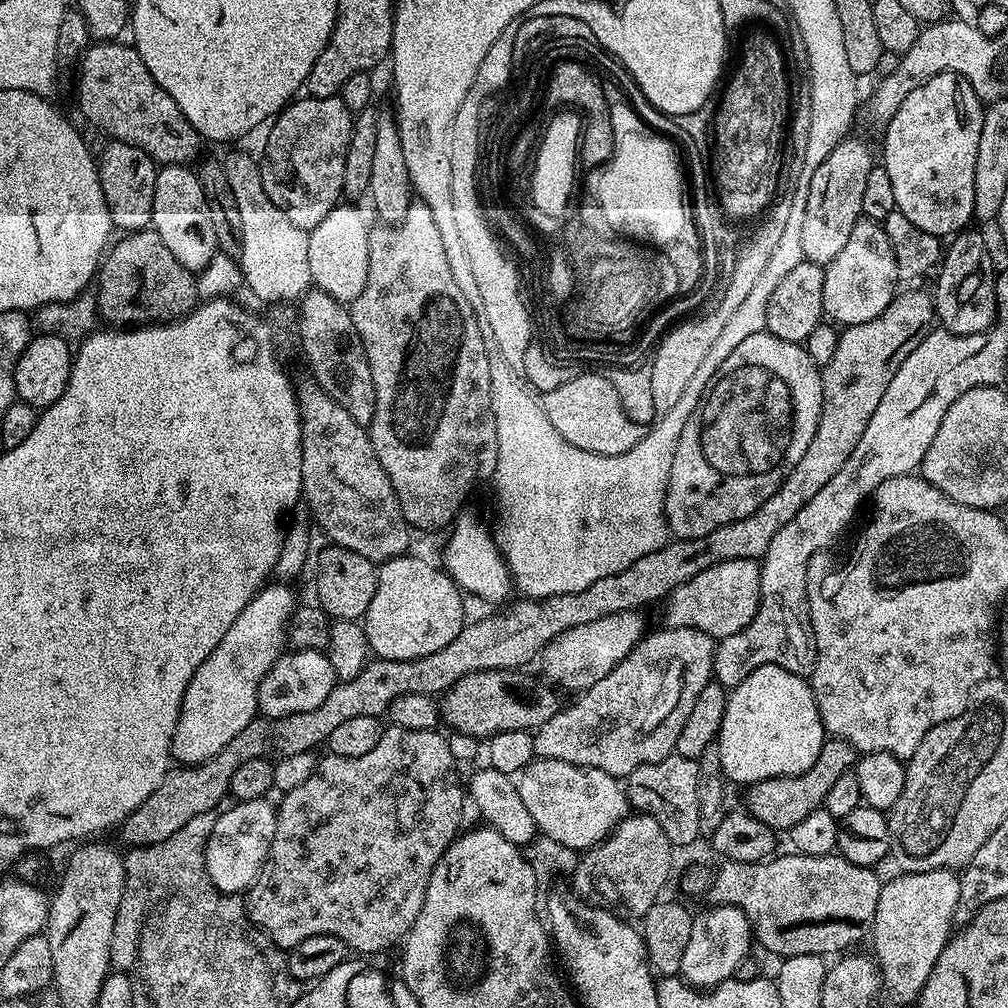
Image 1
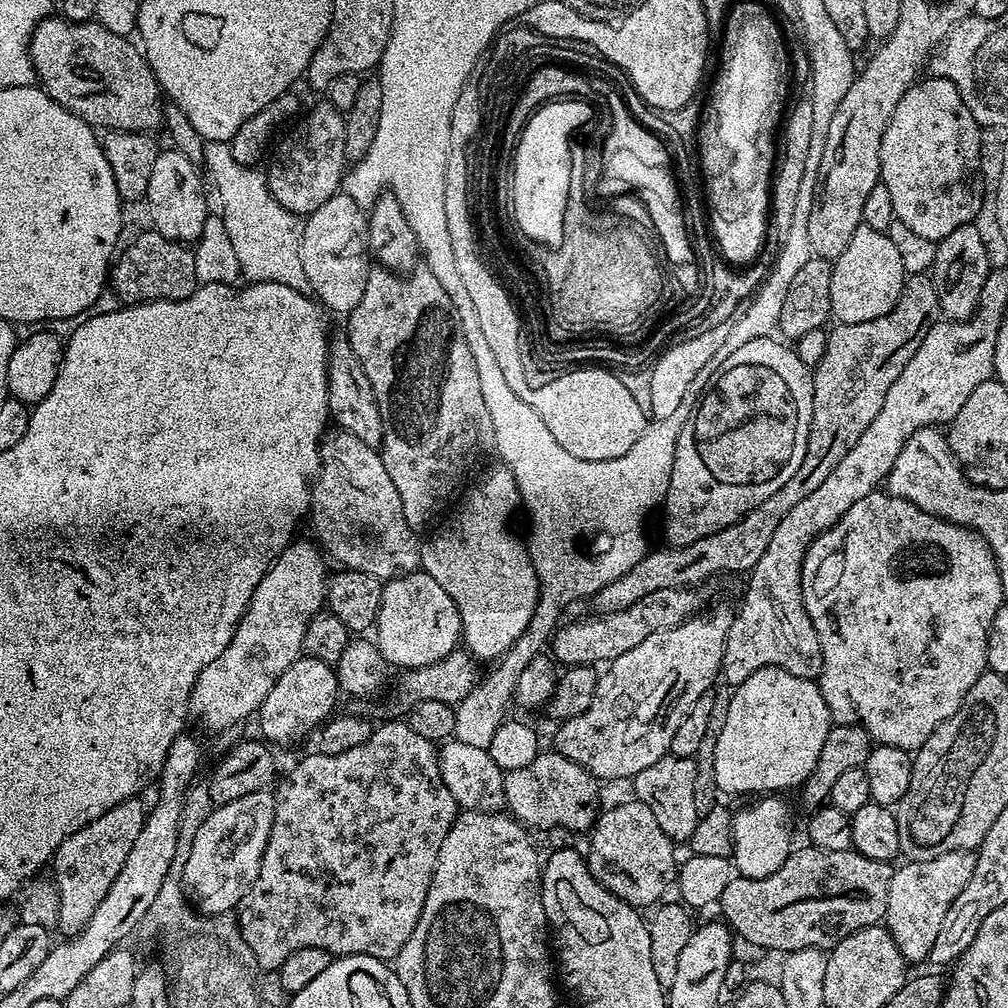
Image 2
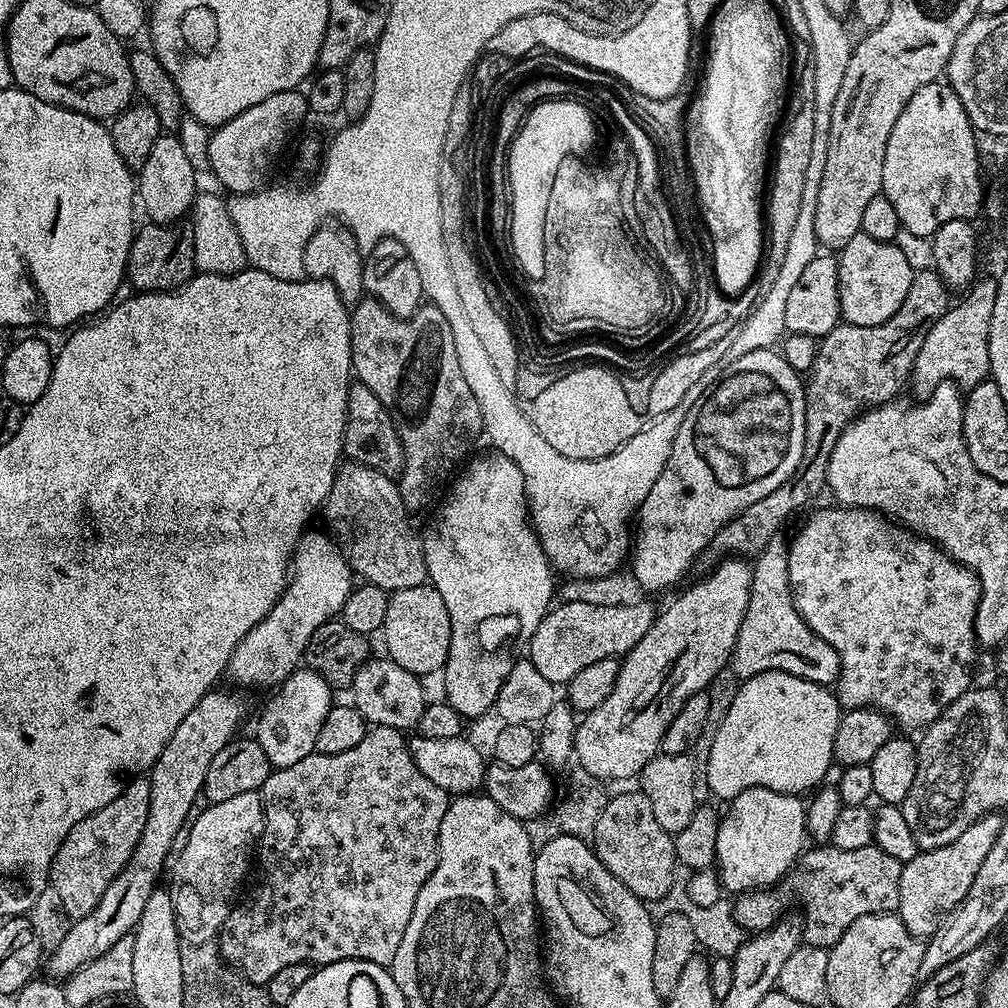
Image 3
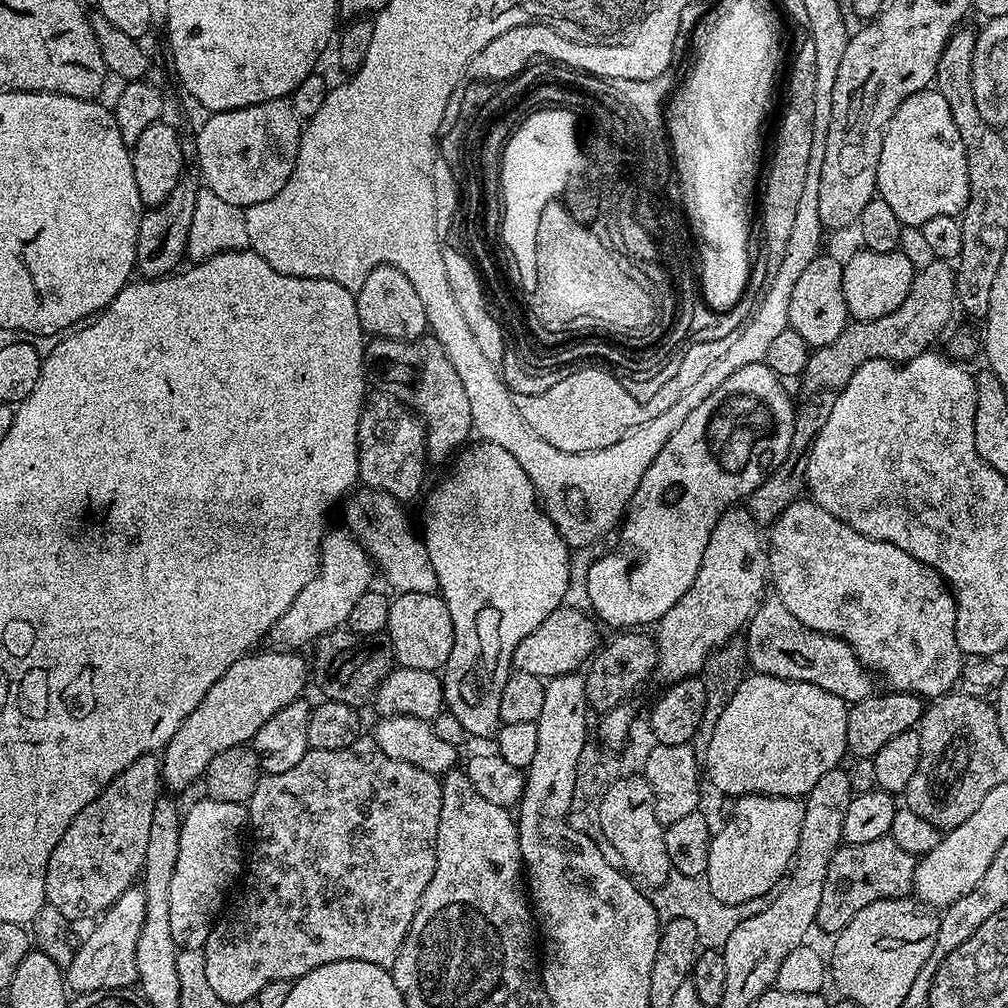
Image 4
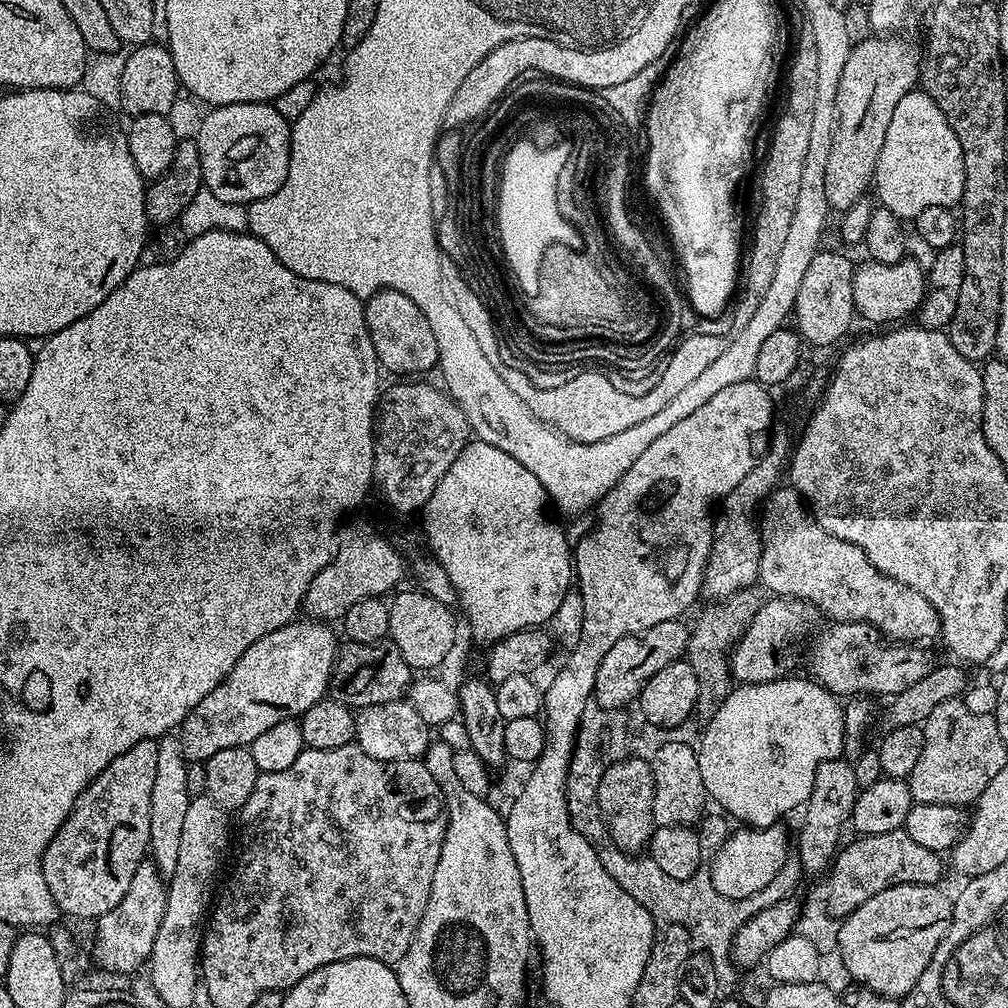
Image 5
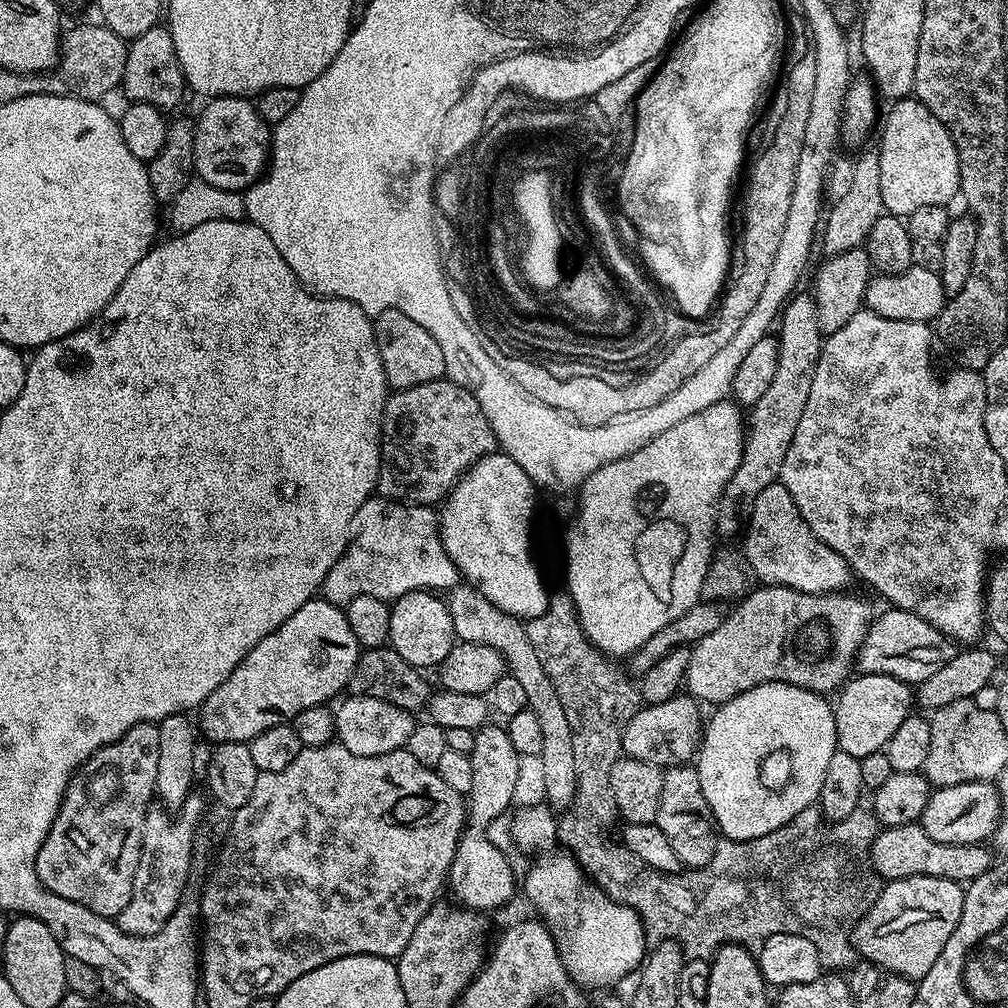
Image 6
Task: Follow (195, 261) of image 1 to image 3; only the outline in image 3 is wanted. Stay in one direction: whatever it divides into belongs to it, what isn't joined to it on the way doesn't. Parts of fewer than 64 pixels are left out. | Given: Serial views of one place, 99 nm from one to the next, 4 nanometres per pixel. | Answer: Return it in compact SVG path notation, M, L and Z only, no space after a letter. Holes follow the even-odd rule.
M162 134L150 149L150 158L146 158L143 168L138 172L138 200L144 203L144 212L153 224L175 225L189 215L192 204L196 201L197 165L182 150L179 135Z

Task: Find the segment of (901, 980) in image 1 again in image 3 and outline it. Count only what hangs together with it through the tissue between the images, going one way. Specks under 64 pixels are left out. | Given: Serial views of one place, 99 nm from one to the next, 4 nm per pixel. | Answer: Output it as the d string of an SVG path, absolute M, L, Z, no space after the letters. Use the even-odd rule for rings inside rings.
M999 815L983 816L965 832L958 834L954 842L941 848L917 851L916 857L904 864L896 912L910 934L930 938L936 933L941 922L964 901L970 886L974 886L978 866L982 866L986 854L990 854L990 846L994 846L994 838L998 838L1001 830Z

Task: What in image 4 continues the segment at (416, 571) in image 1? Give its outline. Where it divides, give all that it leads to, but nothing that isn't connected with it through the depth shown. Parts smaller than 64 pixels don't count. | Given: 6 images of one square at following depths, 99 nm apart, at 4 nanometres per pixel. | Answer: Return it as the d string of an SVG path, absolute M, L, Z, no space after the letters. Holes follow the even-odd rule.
M399 593L390 603L390 618L386 629L386 638L392 644L395 663L401 668L414 670L430 670L436 672L443 669L450 658L450 650L454 642L454 622L450 622L450 610L444 597L430 594Z

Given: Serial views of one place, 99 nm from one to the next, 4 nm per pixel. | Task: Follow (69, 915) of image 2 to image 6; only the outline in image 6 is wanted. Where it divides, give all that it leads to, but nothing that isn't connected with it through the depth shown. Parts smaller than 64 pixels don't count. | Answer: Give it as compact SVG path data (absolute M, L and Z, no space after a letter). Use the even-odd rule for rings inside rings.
M158 723L130 726L122 738L102 746L72 775L58 814L38 850L36 873L47 892L94 910L94 914L115 918L130 902L134 874L140 861L142 830L154 800L158 778Z

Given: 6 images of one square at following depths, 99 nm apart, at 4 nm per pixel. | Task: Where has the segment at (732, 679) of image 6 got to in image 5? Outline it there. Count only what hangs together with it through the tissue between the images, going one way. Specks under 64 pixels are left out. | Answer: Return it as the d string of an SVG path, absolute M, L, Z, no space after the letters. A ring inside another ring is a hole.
M769 598L731 650L733 681L740 684L761 684L795 673L796 659L800 656L800 643L809 639L808 631L815 626L816 619L816 608L806 600Z

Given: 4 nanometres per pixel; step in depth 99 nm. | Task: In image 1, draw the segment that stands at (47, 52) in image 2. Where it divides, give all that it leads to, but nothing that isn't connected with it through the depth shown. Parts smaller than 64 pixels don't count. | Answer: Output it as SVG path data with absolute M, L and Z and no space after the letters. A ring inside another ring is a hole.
M92 42L79 57L80 73L76 76L76 100L80 103L80 112L92 124L97 124L112 140L120 140L123 144L138 146L157 165L182 164L191 165L192 159L200 152L202 137L194 130L194 126L178 110L178 102L170 98L158 82L146 70L146 62L136 53L131 43L125 42Z

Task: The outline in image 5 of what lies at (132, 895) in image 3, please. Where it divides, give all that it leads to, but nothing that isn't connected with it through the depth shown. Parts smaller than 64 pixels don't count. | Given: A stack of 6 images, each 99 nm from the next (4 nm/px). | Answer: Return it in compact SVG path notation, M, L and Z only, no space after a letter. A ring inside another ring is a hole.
M297 618L254 642L234 662L230 674L190 710L180 725L178 735L189 762L205 762L220 750L250 746L258 734L266 734L278 722L295 720L314 702L329 695L332 667L336 661L338 643L327 623L311 618Z

